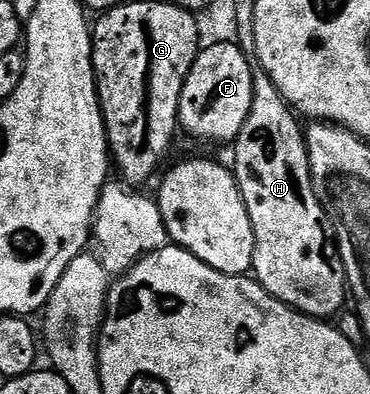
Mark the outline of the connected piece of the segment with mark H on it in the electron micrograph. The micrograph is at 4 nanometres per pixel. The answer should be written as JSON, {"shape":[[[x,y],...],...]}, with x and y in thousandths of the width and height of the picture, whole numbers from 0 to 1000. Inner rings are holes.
{"shape":[[[681,168],[681,206],[681,277],[670,287],[670,307],[659,307],[659,327],[649,327],[627,365],[632,454],[643,462],[659,520],[670,530],[670,551],[686,574],[681,698],[722,744],[757,766],[822,794],[835,810],[892,815],[938,777],[941,721],[924,647],[914,637],[905,599],[892,589],[897,566],[886,553],[884,528],[854,500],[843,470],[822,322],[819,315],[805,315],[808,294],[762,244],[757,226],[746,226],[735,195],[714,173]]]}

